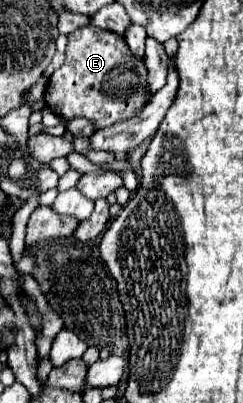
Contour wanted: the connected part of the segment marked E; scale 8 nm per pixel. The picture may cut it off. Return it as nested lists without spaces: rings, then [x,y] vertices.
[[[82,26],[68,34],[66,60],[50,76],[44,102],[64,120],[86,118],[94,128],[108,128],[116,122],[134,118],[152,100],[148,90],[148,68],[144,58],[136,58],[124,38],[116,32],[100,30],[96,26]]]

